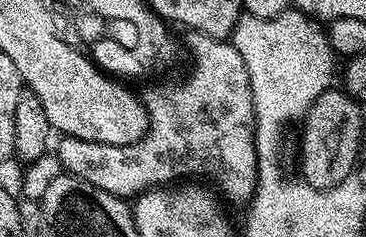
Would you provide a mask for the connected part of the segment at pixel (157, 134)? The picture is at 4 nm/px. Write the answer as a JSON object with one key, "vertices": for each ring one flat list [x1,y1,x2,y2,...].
{"vertices":[[196,32,190,33,188,37,189,54,193,57,189,75,178,86,173,82,161,82,158,86,147,87,145,94,143,93,149,131,135,144,122,146,58,137,55,155,61,162,64,173,87,180,87,184,95,184,95,188,103,188,103,192,111,192,116,198,126,200,178,180,204,180,206,183,214,182,231,201,248,203,257,191,257,144,255,104,252,103,247,65,232,41]]}

